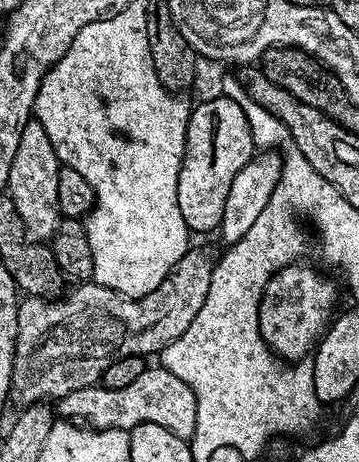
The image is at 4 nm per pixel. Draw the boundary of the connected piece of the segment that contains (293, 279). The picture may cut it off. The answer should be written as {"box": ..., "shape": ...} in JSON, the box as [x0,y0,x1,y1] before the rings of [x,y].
{"box":[260,264,337,360],"shape":[[[293,264],[278,271],[264,286],[264,301],[260,303],[260,331],[264,342],[273,354],[284,360],[307,359],[337,309],[335,284],[304,265]]]}

